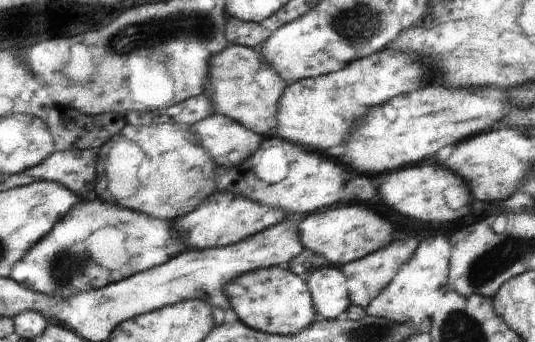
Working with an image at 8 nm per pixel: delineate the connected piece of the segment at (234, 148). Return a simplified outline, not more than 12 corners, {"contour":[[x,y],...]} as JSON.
{"contour":[[217,113],[193,124],[223,168],[240,167],[264,142]]}

